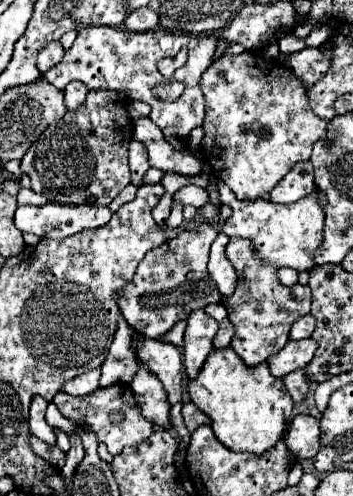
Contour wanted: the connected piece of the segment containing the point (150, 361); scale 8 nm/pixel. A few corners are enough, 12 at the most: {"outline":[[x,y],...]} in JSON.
{"outline":[[146,338],[138,356],[160,378],[170,406],[182,400],[176,346]]}

